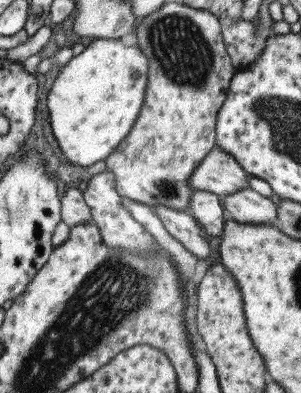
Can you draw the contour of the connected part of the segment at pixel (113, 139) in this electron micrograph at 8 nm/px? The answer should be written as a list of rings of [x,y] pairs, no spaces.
[[[95,39],[61,68],[47,95],[51,128],[68,160],[88,167],[103,161],[136,123],[146,99],[147,56],[139,46],[124,45],[119,39]]]

